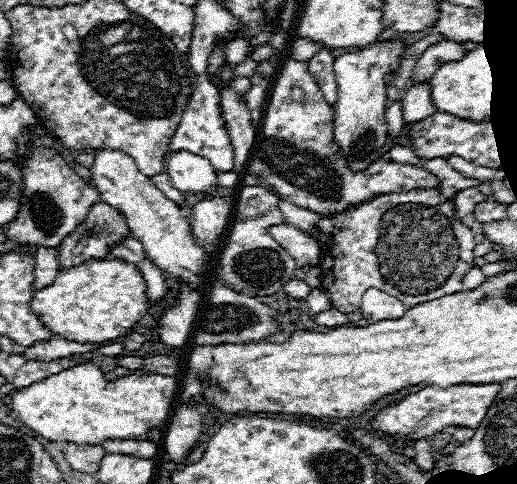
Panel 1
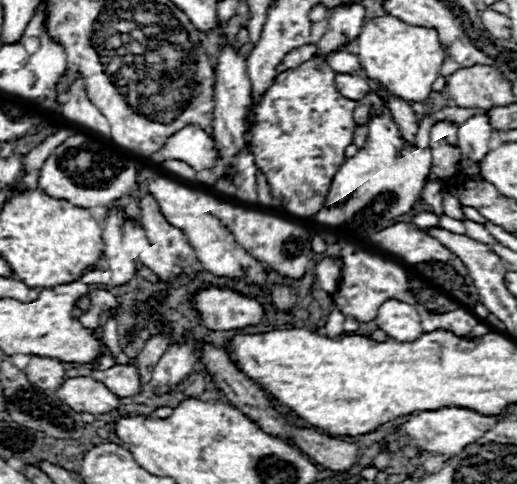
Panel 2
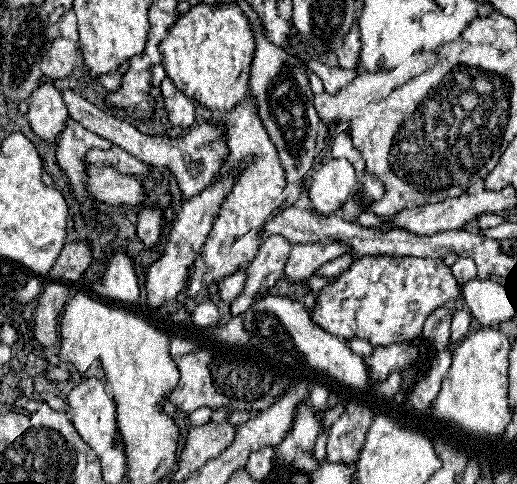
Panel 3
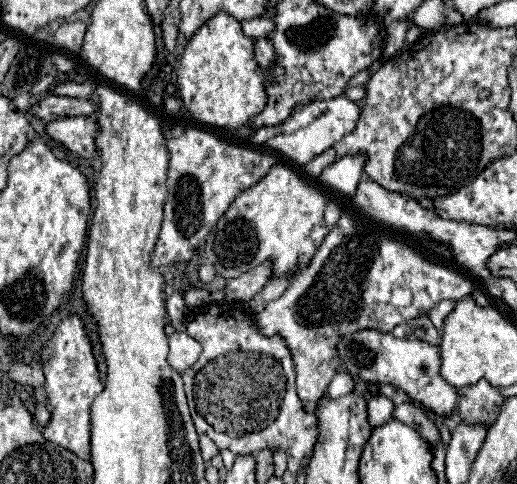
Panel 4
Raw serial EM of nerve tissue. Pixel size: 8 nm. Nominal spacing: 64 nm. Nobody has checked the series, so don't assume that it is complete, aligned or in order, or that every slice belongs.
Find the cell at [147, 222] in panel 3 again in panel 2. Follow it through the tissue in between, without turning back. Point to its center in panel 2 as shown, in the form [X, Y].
[225, 309]

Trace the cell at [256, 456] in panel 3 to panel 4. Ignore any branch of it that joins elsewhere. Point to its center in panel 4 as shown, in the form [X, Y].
[264, 461]

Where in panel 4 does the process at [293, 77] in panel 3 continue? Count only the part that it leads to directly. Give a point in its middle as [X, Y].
[264, 50]

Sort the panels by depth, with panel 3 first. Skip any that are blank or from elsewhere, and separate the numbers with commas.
3, 2, 1, 4

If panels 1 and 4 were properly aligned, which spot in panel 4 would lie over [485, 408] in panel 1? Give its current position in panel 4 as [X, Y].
[66, 443]

